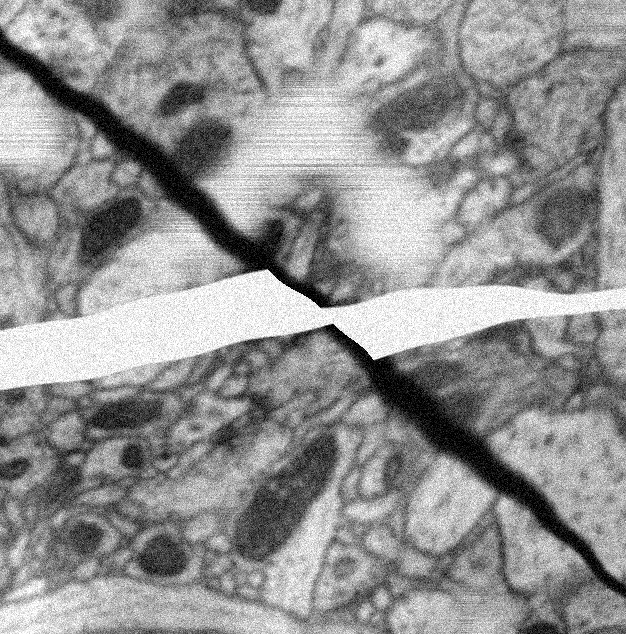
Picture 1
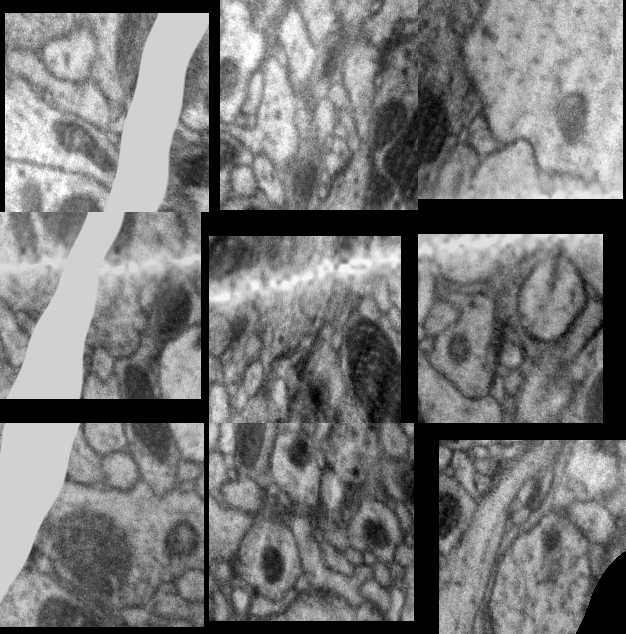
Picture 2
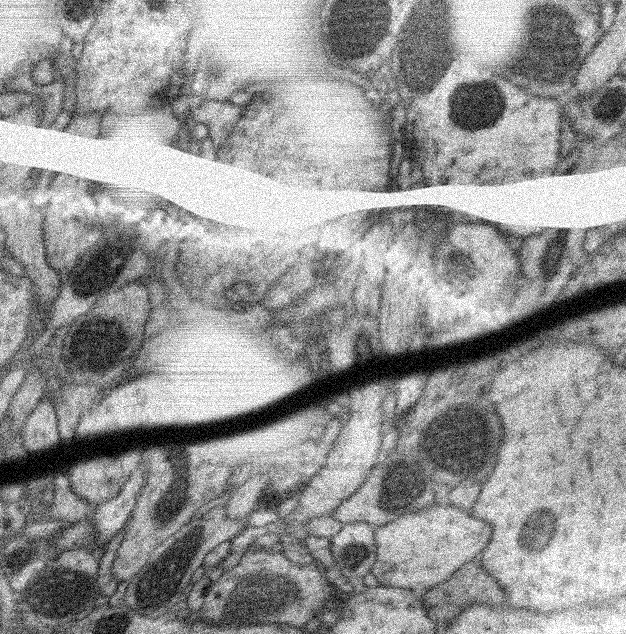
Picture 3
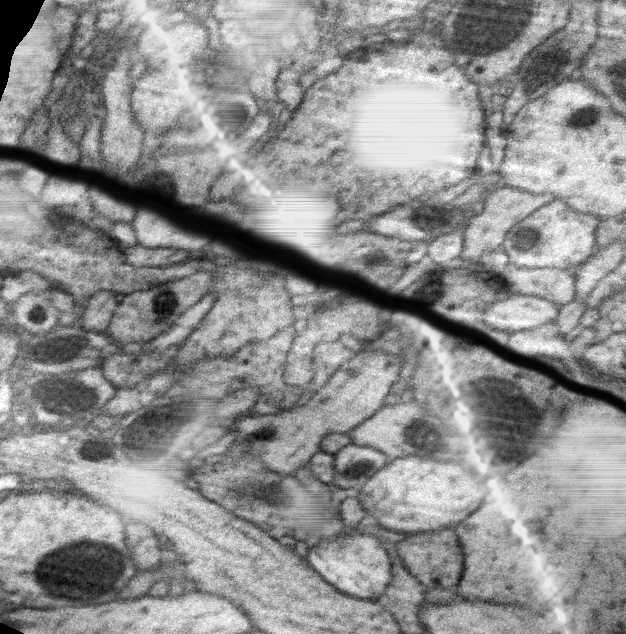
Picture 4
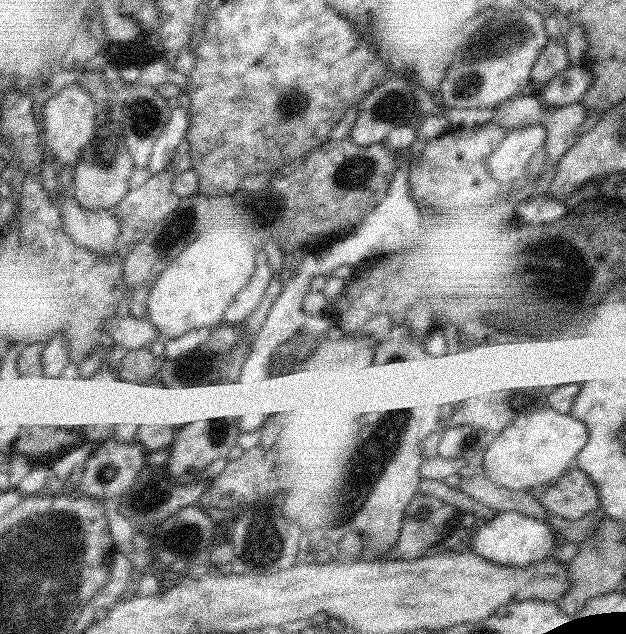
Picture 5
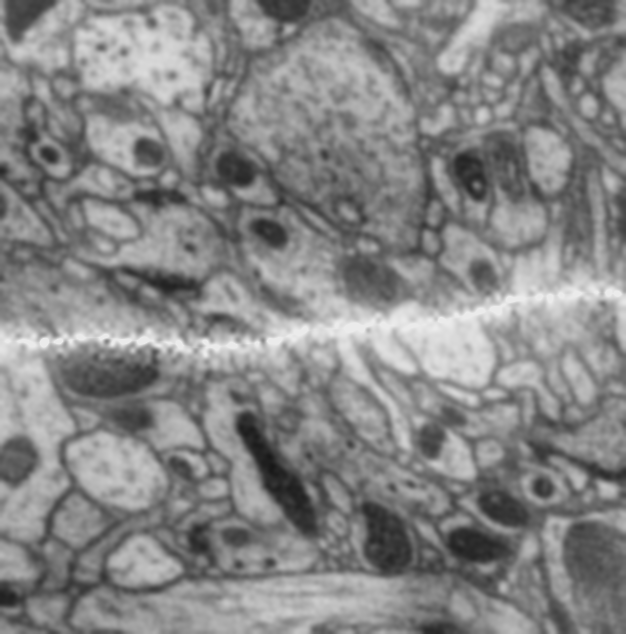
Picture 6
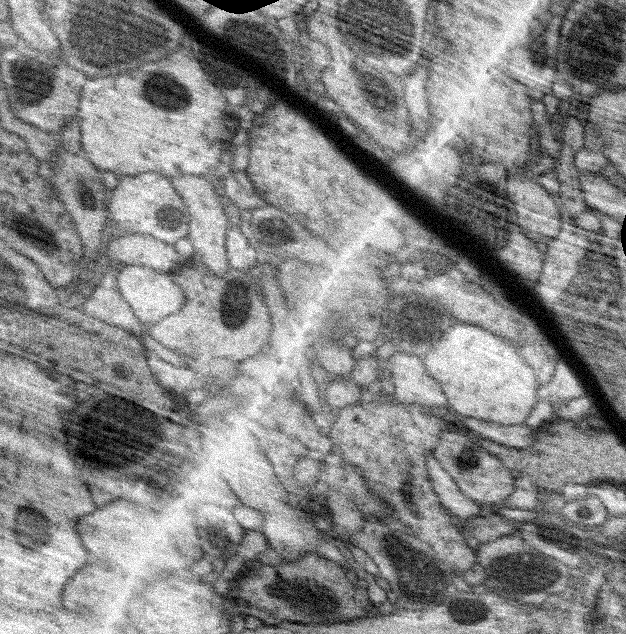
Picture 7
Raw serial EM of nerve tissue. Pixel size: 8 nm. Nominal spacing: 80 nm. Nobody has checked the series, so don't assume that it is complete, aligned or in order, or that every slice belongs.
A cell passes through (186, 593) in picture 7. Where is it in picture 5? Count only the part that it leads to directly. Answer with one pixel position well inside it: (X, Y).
(510, 540)

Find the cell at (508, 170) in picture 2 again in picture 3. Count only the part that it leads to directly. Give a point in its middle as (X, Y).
(421, 550)

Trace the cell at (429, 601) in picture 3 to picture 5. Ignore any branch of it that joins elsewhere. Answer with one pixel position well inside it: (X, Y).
(572, 497)

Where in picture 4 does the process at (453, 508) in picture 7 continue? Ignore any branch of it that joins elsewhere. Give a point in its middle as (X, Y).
(189, 318)

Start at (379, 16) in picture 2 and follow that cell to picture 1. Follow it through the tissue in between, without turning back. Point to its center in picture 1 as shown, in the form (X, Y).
(545, 328)

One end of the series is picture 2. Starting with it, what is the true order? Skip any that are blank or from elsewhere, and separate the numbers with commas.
2, 1, 5, 6, 4, 7, 3

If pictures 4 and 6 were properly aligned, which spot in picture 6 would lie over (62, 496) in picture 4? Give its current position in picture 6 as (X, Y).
(437, 632)

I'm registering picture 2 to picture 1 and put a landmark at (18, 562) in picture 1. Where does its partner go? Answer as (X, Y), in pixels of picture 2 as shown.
(363, 606)

